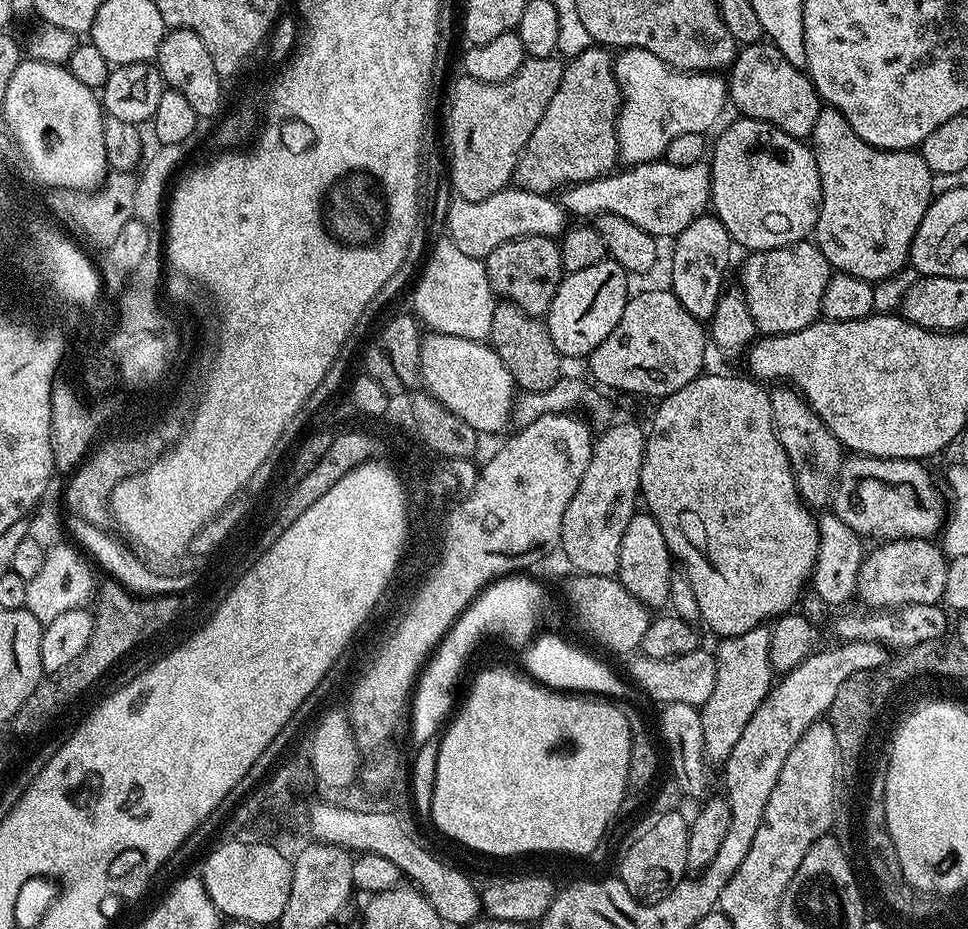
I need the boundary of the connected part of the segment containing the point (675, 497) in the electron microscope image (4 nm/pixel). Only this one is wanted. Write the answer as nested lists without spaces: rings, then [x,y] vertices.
[[[696,376],[682,390],[674,390],[674,394],[663,397],[652,416],[652,429],[649,427],[644,441],[644,465],[640,475],[640,495],[643,507],[655,518],[658,526],[662,526],[662,535],[666,538],[666,546],[673,557],[680,560],[690,578],[690,586],[694,586],[694,598],[698,598],[698,610],[703,627],[717,632],[717,637],[746,634],[746,630],[761,627],[764,620],[771,621],[797,607],[800,595],[809,583],[818,554],[819,526],[813,509],[805,504],[798,494],[798,486],[794,482],[794,474],[790,466],[790,458],[786,458],[786,450],[782,450],[782,442],[778,442],[778,434],[772,425],[770,414],[769,389],[763,383],[744,376]]]

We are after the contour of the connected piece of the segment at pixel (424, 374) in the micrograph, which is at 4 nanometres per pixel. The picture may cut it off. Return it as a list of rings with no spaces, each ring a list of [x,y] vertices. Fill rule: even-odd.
[[[441,332],[425,335],[420,348],[420,375],[423,387],[431,392],[438,402],[442,402],[442,406],[446,406],[446,410],[458,414],[458,418],[466,421],[477,434],[500,432],[507,426],[508,419],[510,421],[513,419],[514,401],[518,396],[516,379],[510,374],[506,362],[502,362],[502,358],[498,358],[491,343],[467,340]]]

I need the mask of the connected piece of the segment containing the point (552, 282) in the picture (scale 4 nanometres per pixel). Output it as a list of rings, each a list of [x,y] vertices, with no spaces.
[[[519,236],[517,240],[502,242],[494,251],[483,259],[486,274],[490,278],[492,291],[501,301],[516,304],[527,316],[543,317],[548,311],[550,302],[565,278],[562,250],[559,243],[551,236]]]

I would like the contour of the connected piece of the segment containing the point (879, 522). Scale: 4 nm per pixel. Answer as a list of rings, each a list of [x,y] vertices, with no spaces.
[[[849,455],[840,465],[840,478],[832,494],[831,511],[861,538],[880,536],[881,541],[904,537],[927,540],[946,523],[946,500],[936,489],[927,463],[919,460],[883,460],[873,456]]]

